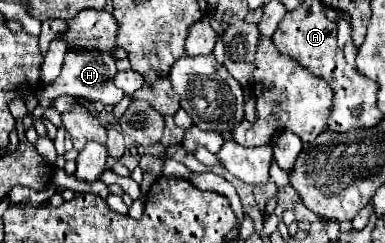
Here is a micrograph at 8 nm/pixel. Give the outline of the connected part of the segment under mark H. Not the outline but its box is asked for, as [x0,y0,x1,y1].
[32,50,125,126]

